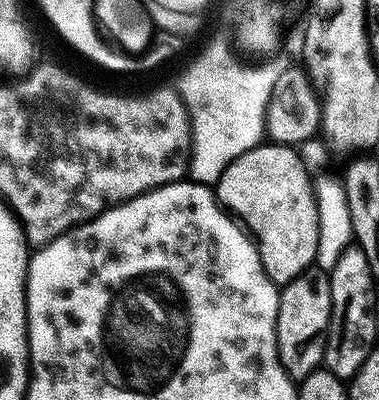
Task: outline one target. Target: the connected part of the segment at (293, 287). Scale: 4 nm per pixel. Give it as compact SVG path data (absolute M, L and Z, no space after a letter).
M308 268L279 292L277 349L283 370L295 382L306 380L322 367L325 358L325 332L331 318L331 282L324 268Z

